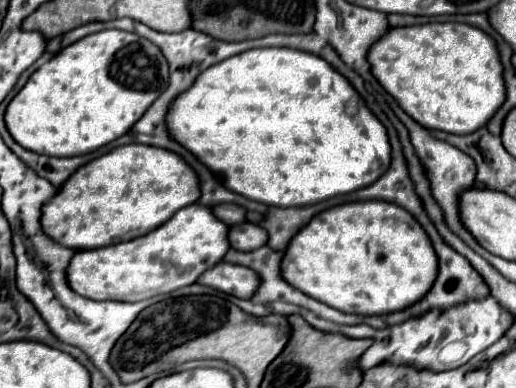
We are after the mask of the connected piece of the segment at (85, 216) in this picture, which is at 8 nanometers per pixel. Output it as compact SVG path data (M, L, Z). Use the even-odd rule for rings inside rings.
M130 143L112 149L110 153L80 167L44 205L44 231L64 247L72 249L96 249L116 245L122 241L146 235L166 223L176 211L188 207L200 199L200 179L196 171L174 151L162 147L148 147Z

